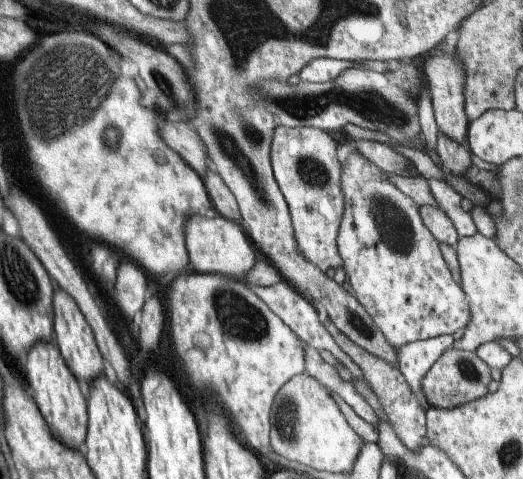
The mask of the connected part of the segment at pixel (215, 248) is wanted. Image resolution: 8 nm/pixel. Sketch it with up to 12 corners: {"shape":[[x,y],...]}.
{"shape":[[187,217],[188,261],[197,273],[242,279],[255,265],[240,223]]}

